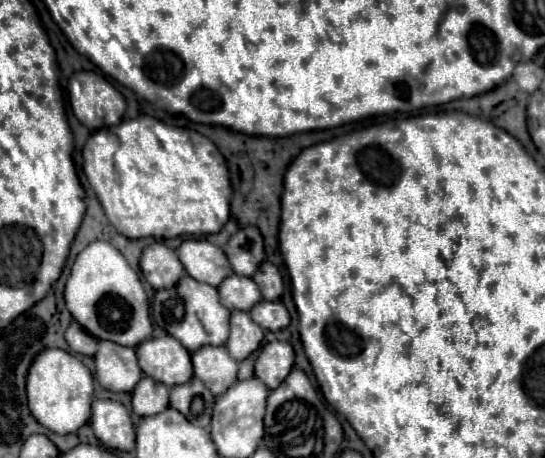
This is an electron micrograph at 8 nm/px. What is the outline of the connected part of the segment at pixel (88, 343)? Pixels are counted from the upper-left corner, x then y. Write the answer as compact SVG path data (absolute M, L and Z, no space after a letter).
M71 321L69 329L65 331L65 339L75 353L83 353L83 355L93 355L99 345L99 339L89 335L81 325L77 325L77 321Z

